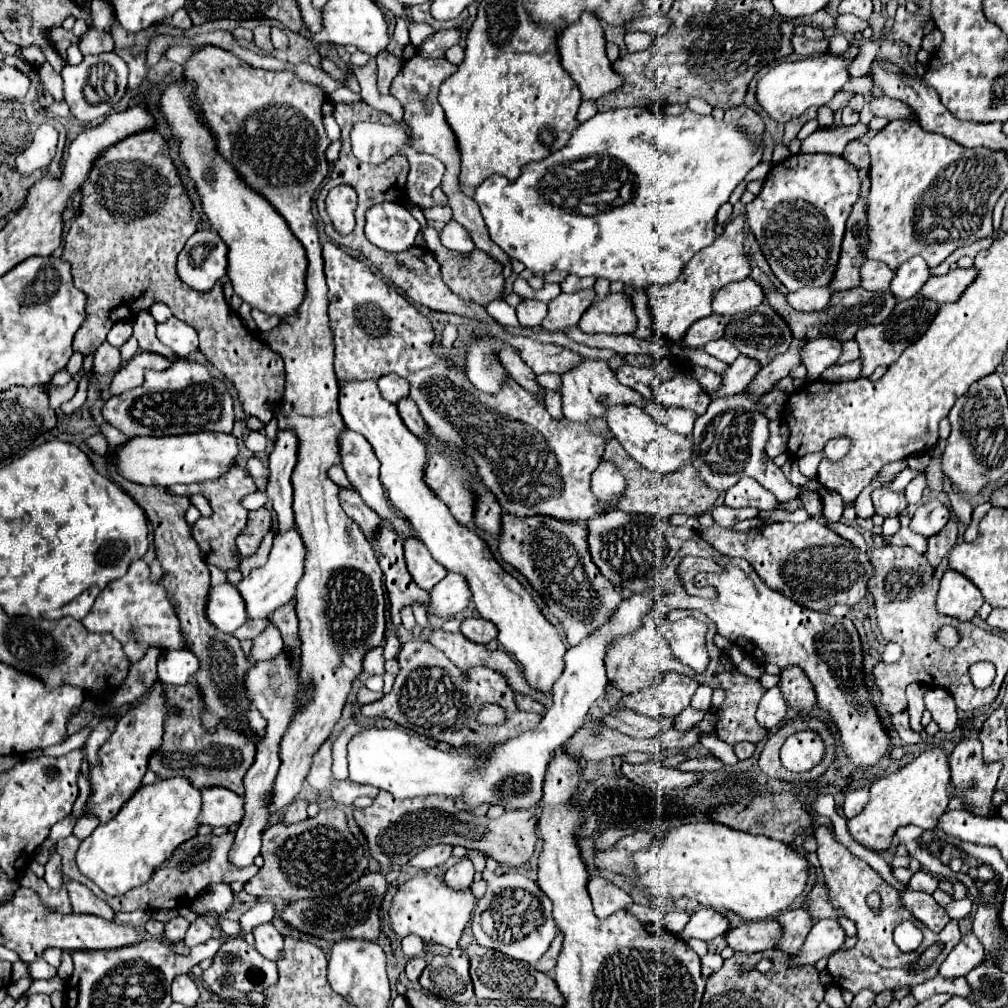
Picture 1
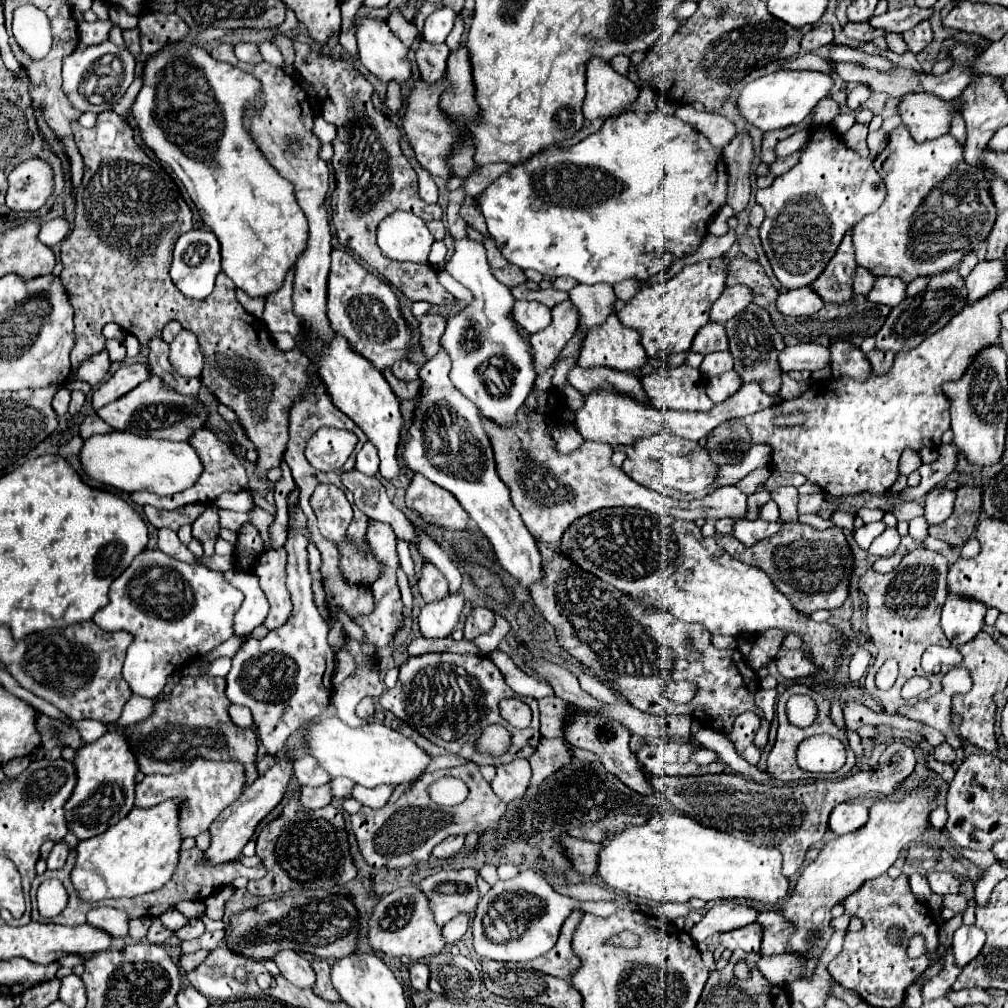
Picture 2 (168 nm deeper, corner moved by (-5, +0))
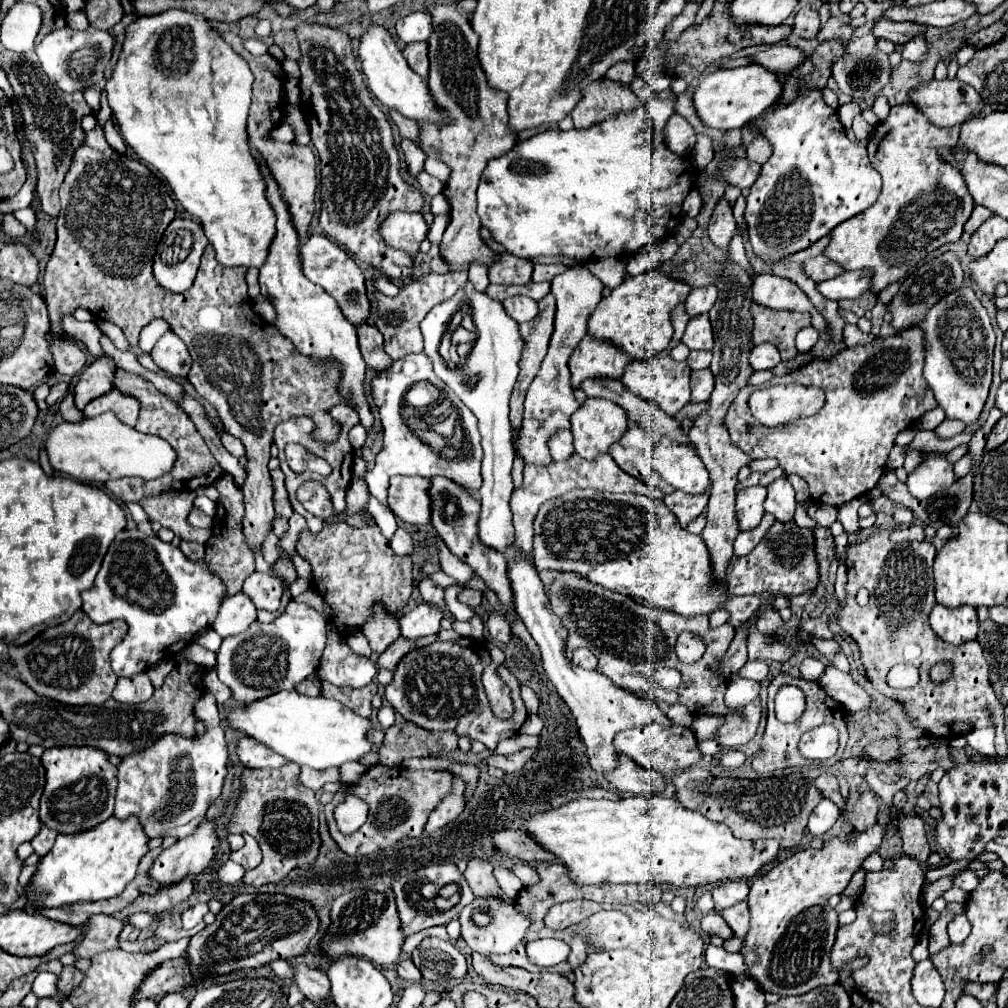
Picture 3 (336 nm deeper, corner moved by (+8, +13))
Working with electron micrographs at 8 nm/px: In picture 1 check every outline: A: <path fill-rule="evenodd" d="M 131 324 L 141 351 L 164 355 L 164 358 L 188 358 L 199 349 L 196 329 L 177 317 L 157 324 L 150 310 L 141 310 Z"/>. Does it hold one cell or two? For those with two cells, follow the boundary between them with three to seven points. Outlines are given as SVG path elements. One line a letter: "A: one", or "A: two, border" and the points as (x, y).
A: two, border (157, 324), (155, 326), (155, 335), (175, 355)

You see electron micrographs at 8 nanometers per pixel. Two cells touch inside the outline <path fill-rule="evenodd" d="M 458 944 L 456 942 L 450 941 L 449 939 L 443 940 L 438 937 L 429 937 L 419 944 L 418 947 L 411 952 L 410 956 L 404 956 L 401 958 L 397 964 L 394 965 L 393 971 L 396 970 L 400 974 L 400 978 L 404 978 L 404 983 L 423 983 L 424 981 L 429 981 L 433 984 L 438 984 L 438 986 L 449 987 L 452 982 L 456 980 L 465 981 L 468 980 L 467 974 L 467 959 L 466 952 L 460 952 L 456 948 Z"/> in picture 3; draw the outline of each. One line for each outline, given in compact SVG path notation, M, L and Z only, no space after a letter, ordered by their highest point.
M429 937L411 952L411 960L420 970L424 981L449 987L456 980L468 980L466 952L456 948L449 939Z
M404 956L401 958L397 964L394 965L393 971L398 972L400 974L400 978L404 978L404 983L411 984L411 983L423 983L424 979L423 976L418 970L418 967L415 966L414 962L412 962L410 956Z

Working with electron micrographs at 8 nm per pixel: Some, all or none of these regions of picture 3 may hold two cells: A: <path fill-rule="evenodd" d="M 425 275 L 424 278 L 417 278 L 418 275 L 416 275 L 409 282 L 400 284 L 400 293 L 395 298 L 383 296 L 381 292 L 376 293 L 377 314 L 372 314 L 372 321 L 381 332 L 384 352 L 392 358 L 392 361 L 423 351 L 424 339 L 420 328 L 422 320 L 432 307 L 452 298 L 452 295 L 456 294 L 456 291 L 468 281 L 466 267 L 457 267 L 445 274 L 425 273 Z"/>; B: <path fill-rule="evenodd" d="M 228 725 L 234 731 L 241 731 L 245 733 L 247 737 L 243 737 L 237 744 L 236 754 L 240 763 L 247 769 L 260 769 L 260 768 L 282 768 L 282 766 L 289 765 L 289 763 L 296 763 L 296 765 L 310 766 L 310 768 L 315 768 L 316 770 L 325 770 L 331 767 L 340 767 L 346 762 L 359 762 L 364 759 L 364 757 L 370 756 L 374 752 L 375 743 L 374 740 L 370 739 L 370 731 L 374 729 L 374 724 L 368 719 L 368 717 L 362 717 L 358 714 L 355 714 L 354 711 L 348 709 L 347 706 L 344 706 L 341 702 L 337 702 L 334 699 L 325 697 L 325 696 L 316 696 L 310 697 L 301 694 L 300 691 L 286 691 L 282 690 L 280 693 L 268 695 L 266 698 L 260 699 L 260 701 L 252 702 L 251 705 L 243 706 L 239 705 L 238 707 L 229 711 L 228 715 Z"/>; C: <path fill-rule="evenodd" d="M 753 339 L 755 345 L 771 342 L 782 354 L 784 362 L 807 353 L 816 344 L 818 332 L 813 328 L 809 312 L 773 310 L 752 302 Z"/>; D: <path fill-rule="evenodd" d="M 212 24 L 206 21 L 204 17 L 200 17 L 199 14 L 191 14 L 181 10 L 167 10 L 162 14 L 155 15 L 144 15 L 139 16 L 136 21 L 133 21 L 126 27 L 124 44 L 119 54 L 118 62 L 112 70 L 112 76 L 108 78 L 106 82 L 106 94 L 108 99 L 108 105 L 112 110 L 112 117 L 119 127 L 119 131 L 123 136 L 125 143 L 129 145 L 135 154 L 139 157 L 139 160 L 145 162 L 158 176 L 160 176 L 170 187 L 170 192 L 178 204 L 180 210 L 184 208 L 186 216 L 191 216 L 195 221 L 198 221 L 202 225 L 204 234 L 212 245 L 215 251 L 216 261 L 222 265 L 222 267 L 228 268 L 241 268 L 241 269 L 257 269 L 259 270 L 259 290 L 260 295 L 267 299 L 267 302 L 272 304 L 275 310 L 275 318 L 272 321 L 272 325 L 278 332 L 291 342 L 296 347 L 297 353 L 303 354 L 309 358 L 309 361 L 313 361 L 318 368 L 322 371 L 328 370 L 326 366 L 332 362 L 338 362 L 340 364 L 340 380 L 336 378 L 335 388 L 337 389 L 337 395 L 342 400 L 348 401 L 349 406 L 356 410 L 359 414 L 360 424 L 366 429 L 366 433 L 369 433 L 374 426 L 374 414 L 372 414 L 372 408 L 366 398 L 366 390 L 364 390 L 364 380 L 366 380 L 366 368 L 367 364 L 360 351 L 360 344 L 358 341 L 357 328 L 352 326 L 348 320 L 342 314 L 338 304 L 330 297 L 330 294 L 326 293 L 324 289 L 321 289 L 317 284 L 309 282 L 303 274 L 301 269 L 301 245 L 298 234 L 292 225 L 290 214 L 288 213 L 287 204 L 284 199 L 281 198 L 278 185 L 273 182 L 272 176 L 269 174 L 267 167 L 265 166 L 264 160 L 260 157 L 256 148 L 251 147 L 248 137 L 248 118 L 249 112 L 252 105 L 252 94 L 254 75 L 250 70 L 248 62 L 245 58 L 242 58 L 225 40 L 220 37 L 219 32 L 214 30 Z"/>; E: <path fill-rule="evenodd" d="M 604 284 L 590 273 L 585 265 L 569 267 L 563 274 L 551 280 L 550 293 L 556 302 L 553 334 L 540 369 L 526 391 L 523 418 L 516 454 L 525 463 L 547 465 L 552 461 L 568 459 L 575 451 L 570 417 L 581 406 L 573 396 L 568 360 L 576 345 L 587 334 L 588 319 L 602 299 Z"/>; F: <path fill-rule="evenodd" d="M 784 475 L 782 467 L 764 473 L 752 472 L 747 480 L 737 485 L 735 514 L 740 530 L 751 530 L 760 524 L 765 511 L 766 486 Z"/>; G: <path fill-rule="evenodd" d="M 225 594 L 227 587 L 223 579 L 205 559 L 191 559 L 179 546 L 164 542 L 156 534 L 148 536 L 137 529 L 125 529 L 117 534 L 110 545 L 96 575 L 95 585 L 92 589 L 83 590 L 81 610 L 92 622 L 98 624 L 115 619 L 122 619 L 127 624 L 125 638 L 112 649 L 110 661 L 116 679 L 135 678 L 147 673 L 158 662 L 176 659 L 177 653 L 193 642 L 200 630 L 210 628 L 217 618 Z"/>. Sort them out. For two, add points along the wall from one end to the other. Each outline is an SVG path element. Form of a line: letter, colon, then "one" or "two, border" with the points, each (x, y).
A: one
B: two, border (247, 737), (251, 736), (255, 740), (263, 742), (271, 749), (281, 753), (290, 762)
C: two, border (811, 325), (805, 326), (794, 337), (794, 344), (799, 352)
D: two, border (251, 147), (250, 151), (265, 179), (267, 201), (276, 218), (275, 233), (259, 270)
E: two, border (568, 429), (562, 428), (558, 430), (547, 441), (546, 444), (552, 460)
F: two, border (765, 487), (753, 484), (737, 491)
G: one

